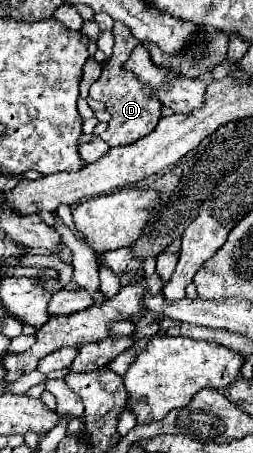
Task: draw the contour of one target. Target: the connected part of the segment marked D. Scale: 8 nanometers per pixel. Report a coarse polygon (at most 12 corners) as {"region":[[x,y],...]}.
{"region":[[113,25],[113,57],[89,89],[111,121],[99,135],[129,145],[153,131],[161,103],[123,63],[137,47]]}

